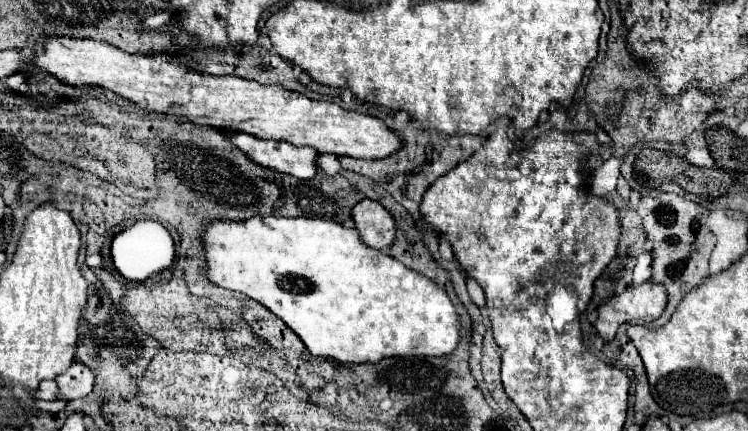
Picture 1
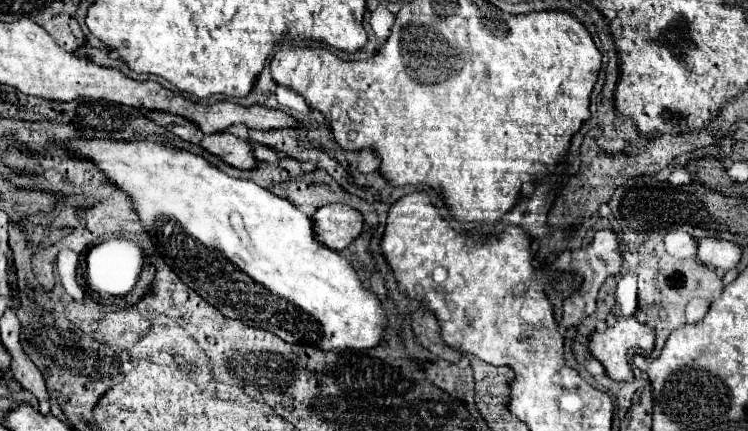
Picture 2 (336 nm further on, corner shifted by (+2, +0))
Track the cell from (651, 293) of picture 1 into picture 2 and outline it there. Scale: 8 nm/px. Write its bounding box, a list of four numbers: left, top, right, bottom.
[590,313,654,381]

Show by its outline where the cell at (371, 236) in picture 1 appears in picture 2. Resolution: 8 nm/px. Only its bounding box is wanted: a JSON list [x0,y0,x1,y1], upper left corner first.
[312,203,364,251]

